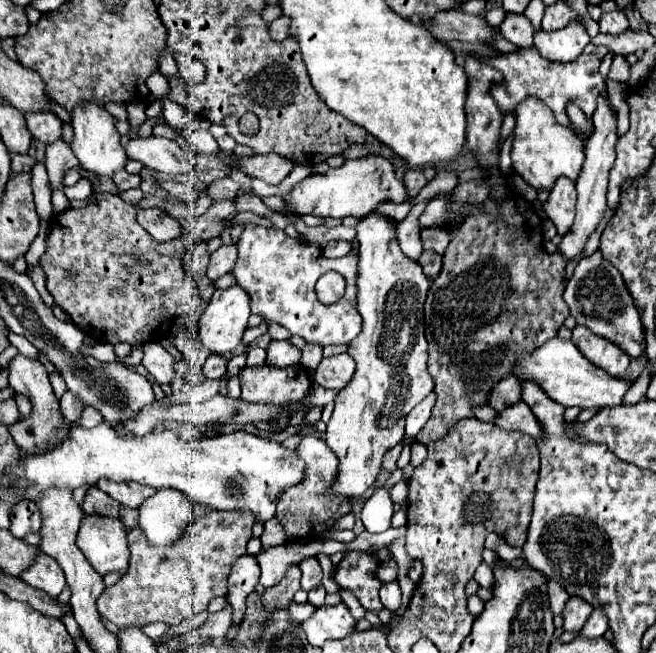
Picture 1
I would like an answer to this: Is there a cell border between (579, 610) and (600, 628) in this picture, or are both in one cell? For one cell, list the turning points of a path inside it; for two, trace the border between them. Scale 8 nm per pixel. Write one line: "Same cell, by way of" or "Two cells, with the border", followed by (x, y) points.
Two cells, with the border (579, 633), (584, 628), (586, 621), (588, 621), (590, 615), (593, 613), (593, 610), (595, 608)

